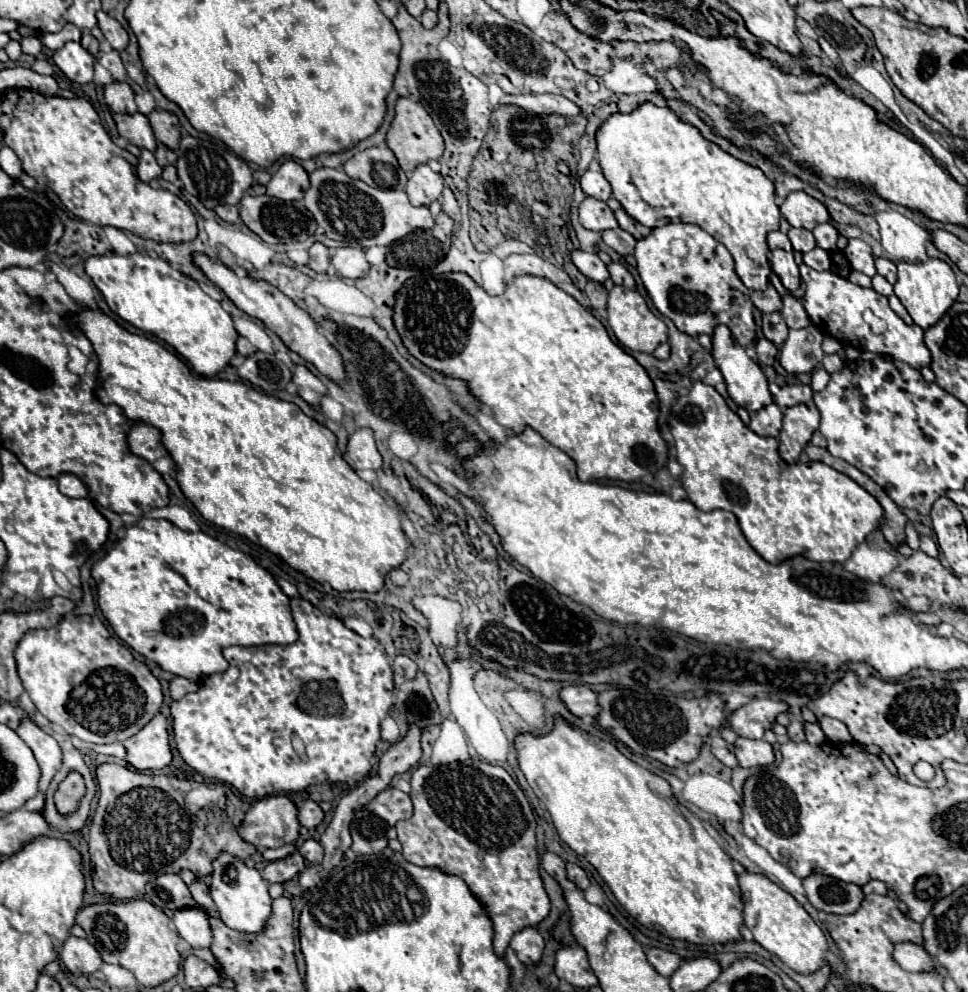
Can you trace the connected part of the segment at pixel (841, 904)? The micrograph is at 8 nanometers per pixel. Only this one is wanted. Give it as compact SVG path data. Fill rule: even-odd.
M812 874L802 882L810 904L826 914L852 914L860 908L864 898L860 886L846 884L830 876Z

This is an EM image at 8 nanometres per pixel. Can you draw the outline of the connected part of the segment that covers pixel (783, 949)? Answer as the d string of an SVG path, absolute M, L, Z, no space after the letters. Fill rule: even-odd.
M762 874L738 876L744 900L744 924L754 934L754 940L770 954L780 958L788 968L798 974L812 974L830 964L826 958L828 942L822 928L810 918L810 914L778 884Z

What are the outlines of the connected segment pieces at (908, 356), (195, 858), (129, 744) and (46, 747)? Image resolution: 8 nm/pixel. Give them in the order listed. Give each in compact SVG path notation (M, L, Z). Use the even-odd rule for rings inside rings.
M800 264L800 276L806 286L804 296L800 302L804 304L812 324L826 336L836 338L842 344L850 344L852 348L864 352L878 352L878 354L890 354L894 360L902 360L904 364L910 364L914 370L920 370L930 366L930 350L924 346L922 334L924 330L920 326L908 326L904 324L896 312L888 306L888 298L874 292L872 288L862 288L858 284L852 284L850 280L834 274L834 272L816 272L808 268L806 264ZM872 312L874 318L882 320L882 332L874 332L872 324L864 320L864 314Z
M100 764L96 768L96 784L100 798L90 824L88 844L94 858L104 862L104 870L92 874L94 888L100 894L116 900L132 900L142 896L144 886L154 880L154 876L180 874L180 870L188 868L198 878L206 878L212 874L212 862L220 852L230 852L242 860L256 852L256 848L244 842L236 832L238 822L244 820L244 810L240 798L232 794L228 794L226 818L212 832L186 808L184 798L196 788L196 782L166 774L144 774L116 764ZM154 792L156 798L164 796L170 800L154 800ZM234 802L240 802L240 812Z
M162 714L154 716L138 734L122 742L126 756L124 760L136 770L162 770L172 762L168 746L168 728Z
M28 714L22 718L22 724L18 724L16 734L28 744L28 748L34 752L34 756L40 764L40 770L42 770L40 796L46 796L48 784L52 782L54 774L58 772L58 768L62 764L62 750L50 734L46 734L32 722L32 718Z

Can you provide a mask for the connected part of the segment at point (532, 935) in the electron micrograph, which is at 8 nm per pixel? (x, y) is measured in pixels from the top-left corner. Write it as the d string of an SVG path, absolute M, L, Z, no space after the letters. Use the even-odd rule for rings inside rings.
M524 928L520 930L510 946L516 950L518 958L526 964L526 966L534 966L540 962L542 952L544 952L544 938L540 936L540 932L536 928Z

